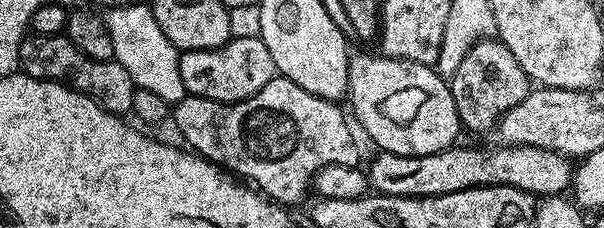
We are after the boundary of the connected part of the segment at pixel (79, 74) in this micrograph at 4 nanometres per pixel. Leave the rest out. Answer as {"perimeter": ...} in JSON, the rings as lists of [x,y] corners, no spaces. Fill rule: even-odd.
{"perimeter":[[[27,33],[20,44],[18,60],[21,69],[33,78],[47,78],[50,82],[62,82],[65,86],[71,86],[81,94],[87,94],[94,98],[105,108],[109,114],[126,116],[134,109],[134,91],[136,89],[128,68],[124,68],[113,60],[108,62],[97,62],[86,58],[72,44],[65,33],[60,34],[35,34]]]}

